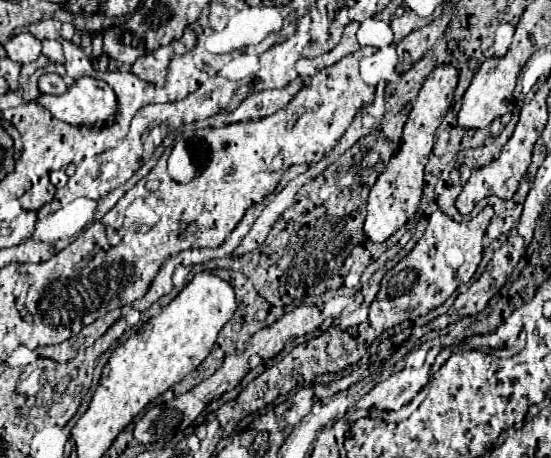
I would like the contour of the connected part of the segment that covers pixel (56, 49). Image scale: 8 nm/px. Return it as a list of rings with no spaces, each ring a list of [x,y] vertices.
[[[42,40],[42,54],[54,62],[54,64],[64,64],[64,52],[62,52],[62,44],[60,40]]]

